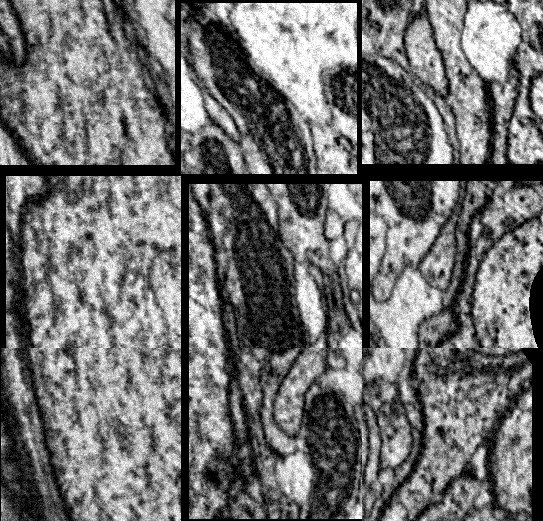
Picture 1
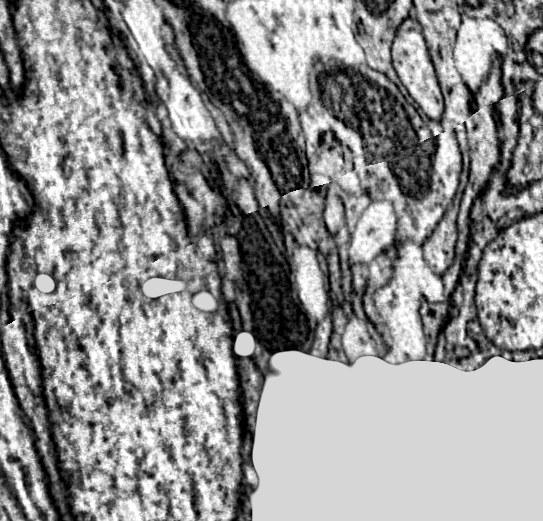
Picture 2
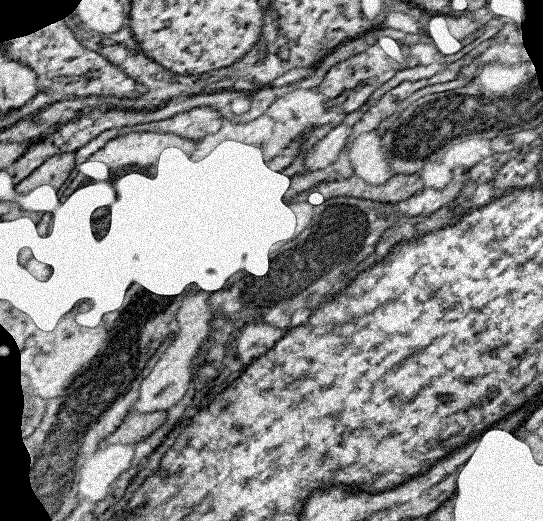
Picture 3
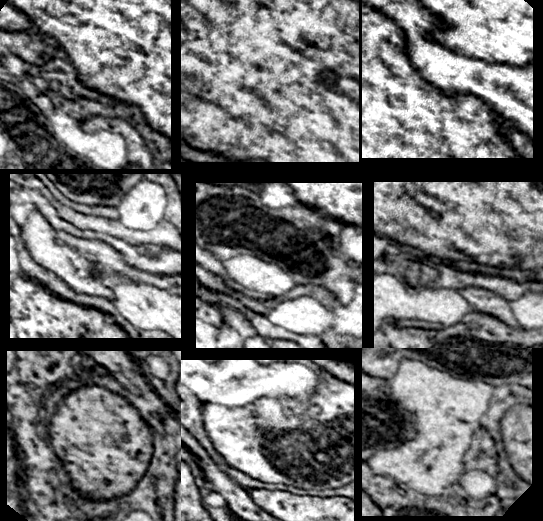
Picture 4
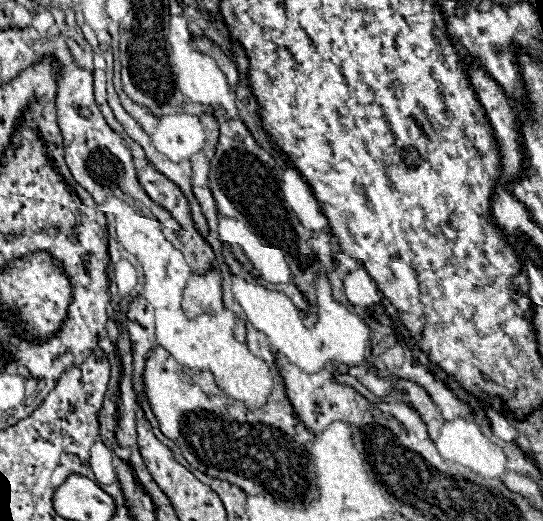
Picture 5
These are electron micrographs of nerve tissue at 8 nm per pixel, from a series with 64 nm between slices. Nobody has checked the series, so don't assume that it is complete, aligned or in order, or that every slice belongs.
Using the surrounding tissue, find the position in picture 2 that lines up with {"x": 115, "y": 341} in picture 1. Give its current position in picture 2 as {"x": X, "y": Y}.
{"x": 119, "y": 334}

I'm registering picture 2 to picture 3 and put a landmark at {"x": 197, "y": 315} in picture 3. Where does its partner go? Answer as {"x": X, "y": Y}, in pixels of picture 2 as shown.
{"x": 242, "y": 175}

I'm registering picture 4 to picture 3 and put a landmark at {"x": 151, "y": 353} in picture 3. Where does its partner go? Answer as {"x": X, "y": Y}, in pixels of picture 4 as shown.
{"x": 421, "y": 332}

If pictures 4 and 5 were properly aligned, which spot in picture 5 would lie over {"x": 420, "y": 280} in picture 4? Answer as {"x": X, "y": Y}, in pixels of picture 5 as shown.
{"x": 385, "y": 354}

